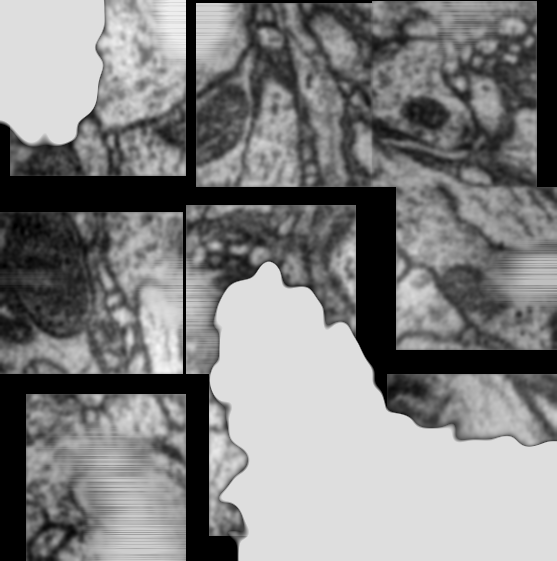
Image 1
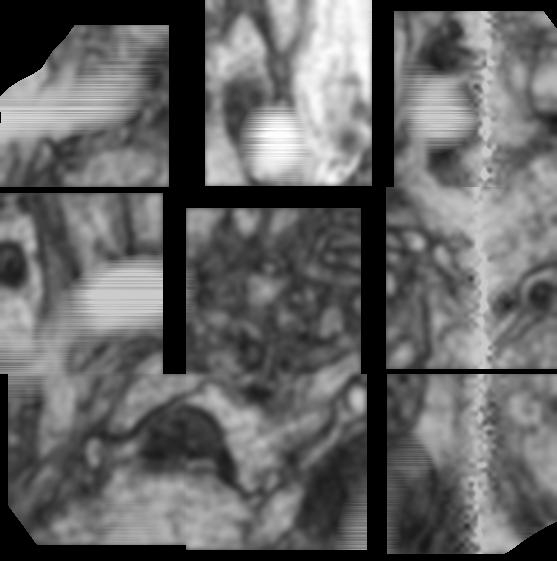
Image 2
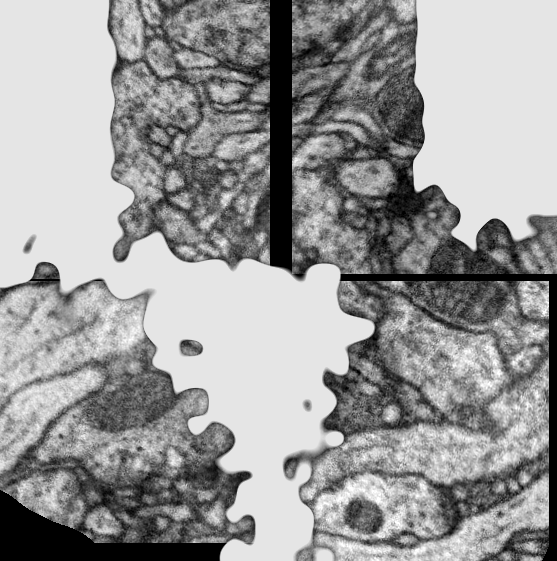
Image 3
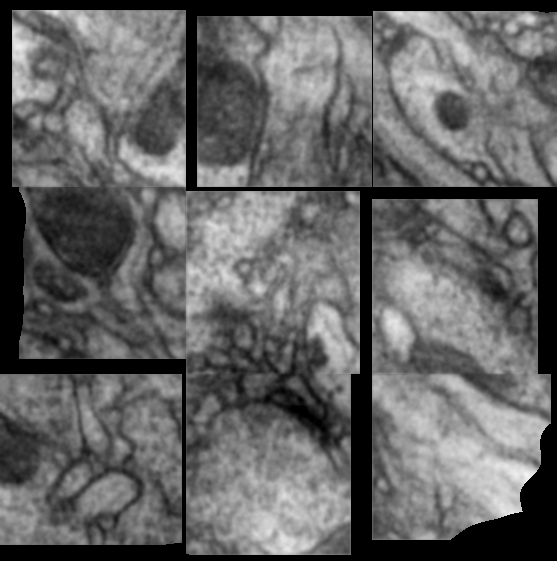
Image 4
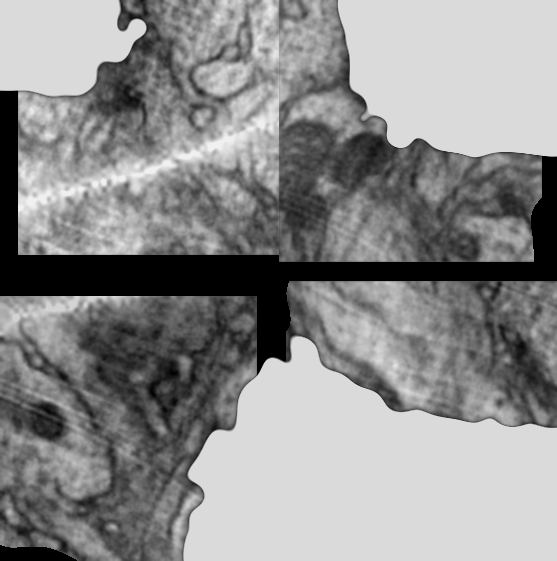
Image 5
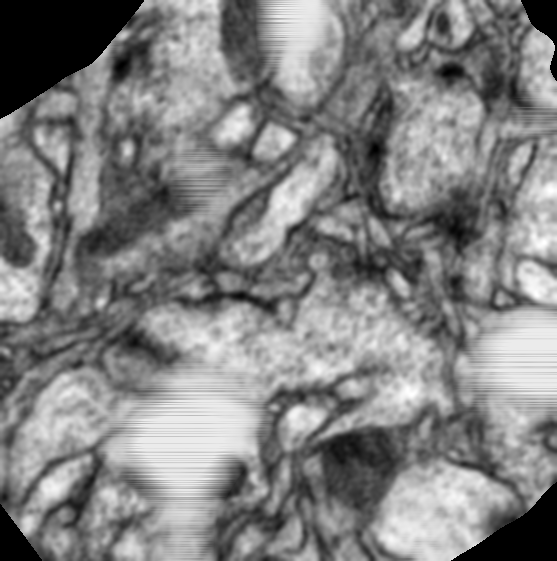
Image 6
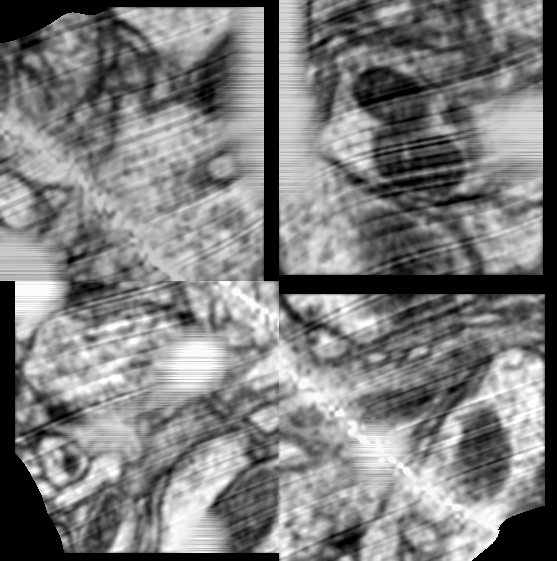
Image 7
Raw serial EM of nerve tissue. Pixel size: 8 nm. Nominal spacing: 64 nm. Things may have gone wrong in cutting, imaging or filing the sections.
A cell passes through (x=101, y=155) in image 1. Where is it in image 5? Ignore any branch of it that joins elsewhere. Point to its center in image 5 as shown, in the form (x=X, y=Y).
(x=429, y=185)

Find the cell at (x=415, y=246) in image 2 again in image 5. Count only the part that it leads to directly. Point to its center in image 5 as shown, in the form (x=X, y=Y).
(x=100, y=136)

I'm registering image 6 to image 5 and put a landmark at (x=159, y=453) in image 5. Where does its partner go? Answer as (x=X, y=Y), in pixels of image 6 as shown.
(x=85, y=322)

